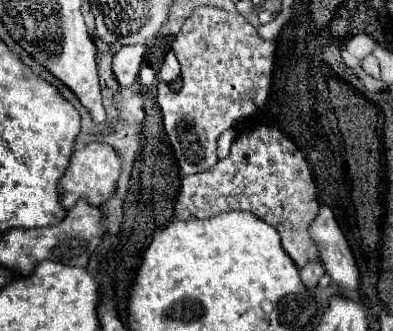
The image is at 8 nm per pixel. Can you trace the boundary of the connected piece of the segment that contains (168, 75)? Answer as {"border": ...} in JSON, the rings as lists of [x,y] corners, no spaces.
{"border":[[[168,52],[164,58],[164,64],[160,66],[160,72],[157,74],[158,78],[164,82],[172,82],[180,76],[180,64],[174,56],[174,52]]]}

